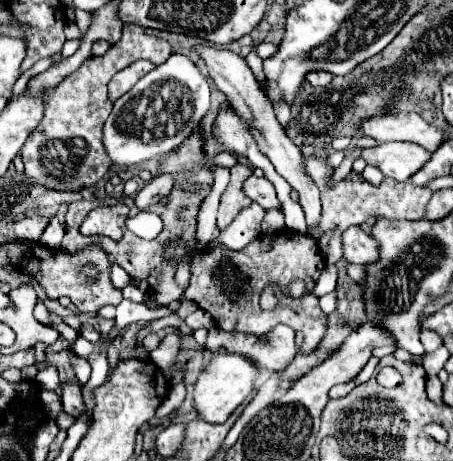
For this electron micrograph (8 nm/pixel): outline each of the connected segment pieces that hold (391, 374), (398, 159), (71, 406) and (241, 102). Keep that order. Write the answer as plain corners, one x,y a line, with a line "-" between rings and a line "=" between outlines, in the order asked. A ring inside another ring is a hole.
392,367
380,369
380,373
378,373
376,379
378,379
378,383
380,383
382,387
396,387
396,385
400,385
400,381
402,381
400,373
398,373
396,369
392,369
=
394,141
364,149
362,157
368,165
378,167
386,177
392,177
396,181
408,181
418,169
422,169
432,159
432,151
416,143
=
66,383
64,389
62,389
62,405
64,405
64,411
68,415
72,415
74,419
78,419
80,415
86,415
88,409
84,405
84,397
82,397
82,391
76,383
=
198,47
196,51
206,61
208,73
210,73
212,81
216,83
216,87
228,97
232,109
248,125
248,131
252,133
252,137
254,137
260,153
264,153
272,161
274,169
290,183
290,187
298,191
298,195
300,195
298,203
302,205
302,211
304,211
304,217
306,217
306,225
308,225
308,233
318,243
320,237
324,235
322,231
318,231
318,223
320,223
320,193
318,193
316,185
312,185
312,181
308,181
308,175
304,173
304,157
302,157
300,149
288,139
284,127
278,123
278,119
274,115
274,109
272,109
272,103
268,101
268,97
264,95
262,87
254,79
250,67
246,65
246,61
240,55
236,55
236,53
228,51
228,49

